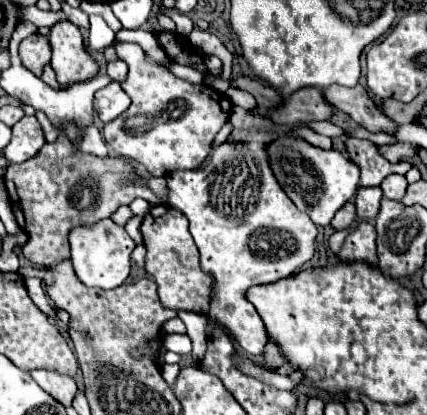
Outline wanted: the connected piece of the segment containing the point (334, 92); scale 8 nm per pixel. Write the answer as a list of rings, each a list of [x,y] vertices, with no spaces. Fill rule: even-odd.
[[[358,83],[356,87],[342,87],[342,85],[330,85],[330,89],[324,89],[326,99],[336,105],[340,111],[348,113],[356,123],[366,127],[368,131],[390,131],[394,133],[400,125],[392,121],[368,95],[368,91]]]

